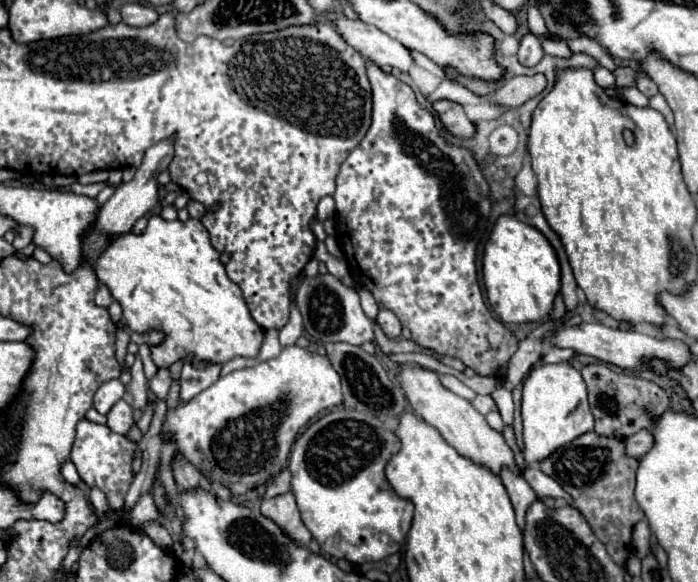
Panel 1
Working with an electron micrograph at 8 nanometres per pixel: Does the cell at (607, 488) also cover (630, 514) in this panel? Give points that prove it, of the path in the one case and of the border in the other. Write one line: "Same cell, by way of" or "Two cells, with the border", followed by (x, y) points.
Same cell, by way of (626, 499)

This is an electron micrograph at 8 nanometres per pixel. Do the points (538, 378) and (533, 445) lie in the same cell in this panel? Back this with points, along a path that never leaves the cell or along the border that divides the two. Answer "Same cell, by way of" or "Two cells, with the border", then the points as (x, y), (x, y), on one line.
Same cell, by way of (528, 414)

